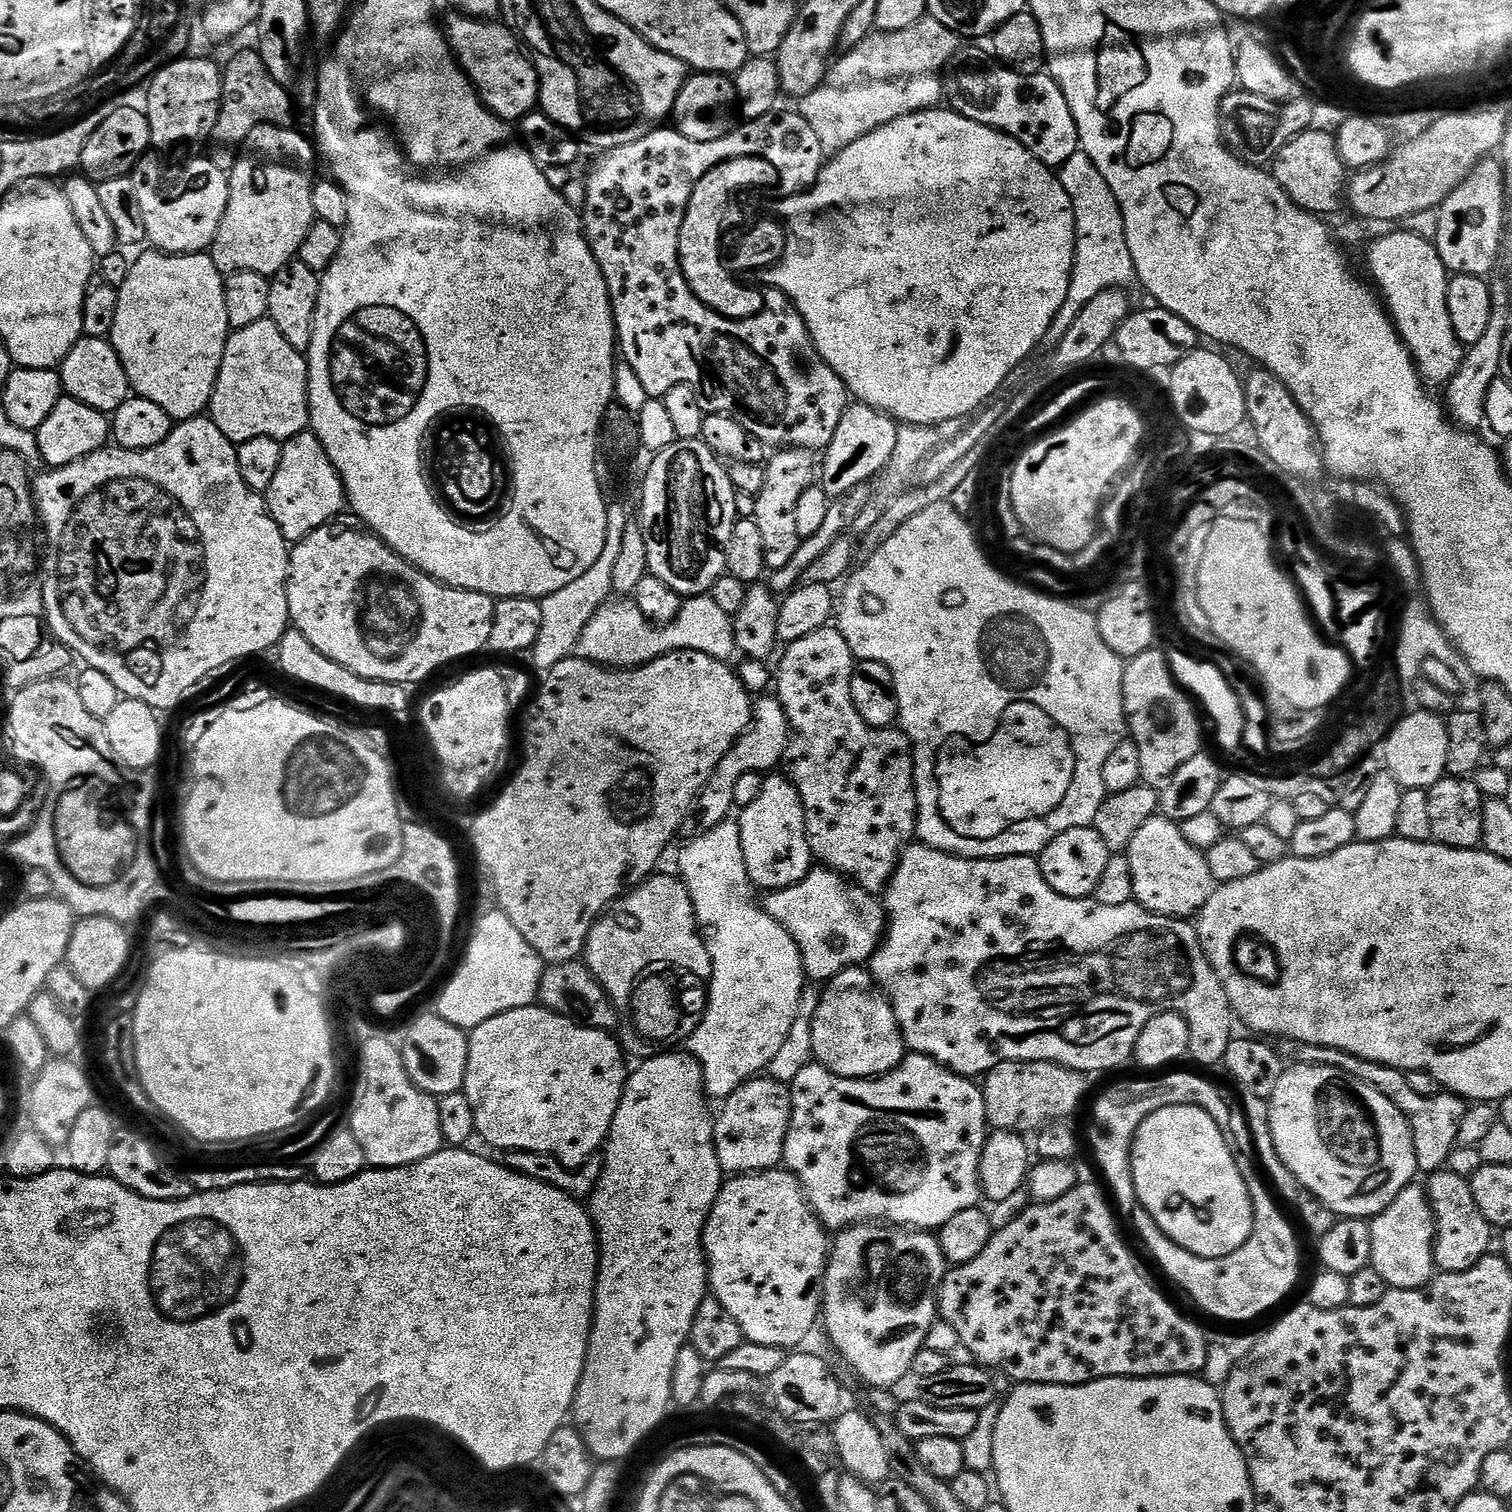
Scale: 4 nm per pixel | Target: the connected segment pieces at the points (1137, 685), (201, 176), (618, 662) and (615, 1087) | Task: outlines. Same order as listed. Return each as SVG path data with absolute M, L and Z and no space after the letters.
M1153 646L1131 657L1124 665L1122 682L1130 738L1138 746L1138 758L1142 758L1142 780L1153 786L1163 785L1182 762L1190 762L1202 750L1197 705L1173 676L1167 655L1158 649Z
M152 154L144 155L137 162L136 167L132 169L130 175L134 182L134 191L138 194L138 202L142 206L144 234L147 243L153 249L174 256L189 256L195 252L207 253L211 249L214 238L218 234L218 226L226 214L226 206L228 205L229 173L218 167L215 159L190 161L185 166L180 181L169 192L160 192L160 164L152 157Z
M711 594L685 599L678 618L663 626L648 621L646 614L642 614L631 599L616 598L603 604L594 618L586 622L586 630L582 630L582 638L576 643L576 652L579 659L593 660L606 668L621 670L641 668L643 664L671 652L701 652L710 654L710 658L728 662L738 652L732 622L733 617L718 607L718 602L714 602Z
M543 1006L510 1010L482 1022L482 1026L471 1029L468 1038L468 1065L466 1066L466 1082L463 1091L464 1096L470 1098L470 1106L474 1110L476 1136L479 1139L484 1139L492 1148L500 1148L499 1150L509 1152L541 1152L547 1156L558 1158L568 1168L581 1168L588 1159L603 1149L610 1126L614 1122L614 1114L618 1114L618 1106L622 1102L626 1079L624 1059L626 1056L621 1045L609 1033L597 1028L587 1028L584 1024L576 1024L570 1018L560 1016Z

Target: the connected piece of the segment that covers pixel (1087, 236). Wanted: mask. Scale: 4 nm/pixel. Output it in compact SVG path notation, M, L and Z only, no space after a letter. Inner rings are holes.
M1081 150L1070 154L1070 158L1066 158L1066 162L1058 170L1058 175L1062 182L1062 190L1070 194L1070 202L1074 206L1076 257L1070 278L1070 290L1066 294L1066 302L1062 310L1058 310L1054 322L1050 322L1050 330L1046 330L1046 334L1042 336L1039 349L1026 357L1008 375L1006 382L1002 382L1000 389L992 395L990 409L992 408L993 417L1001 416L1014 397L1025 391L1028 373L1043 365L1046 358L1051 357L1062 342L1062 338L1066 338L1066 330L1074 326L1074 318L1082 314L1087 304L1094 302L1094 298L1098 298L1098 294L1106 290L1111 288L1128 290L1131 289L1131 284L1137 283L1136 267L1130 258L1130 246L1126 246L1126 226L1122 218L1122 210L1118 206L1118 198L1114 198L1114 190L1106 186L1106 178L1102 178L1102 170L1098 170L1098 166L1094 166L1092 159Z

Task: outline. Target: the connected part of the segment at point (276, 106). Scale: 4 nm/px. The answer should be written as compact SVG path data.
M259 51L240 52L227 65L223 65L224 85L222 86L222 102L214 133L214 140L225 144L233 150L239 149L244 139L254 130L254 126L277 124L279 128L289 127L292 121L294 101L278 82L266 70L266 62L262 62Z

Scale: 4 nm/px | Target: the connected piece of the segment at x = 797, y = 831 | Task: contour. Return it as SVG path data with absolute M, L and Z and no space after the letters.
M765 775L762 794L758 794L758 798L754 798L754 802L750 802L750 806L742 809L739 815L742 854L746 858L748 879L757 889L789 888L812 871L814 857L806 834L802 798L787 775Z

